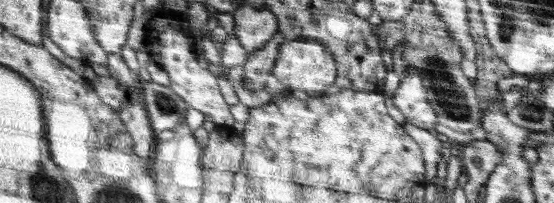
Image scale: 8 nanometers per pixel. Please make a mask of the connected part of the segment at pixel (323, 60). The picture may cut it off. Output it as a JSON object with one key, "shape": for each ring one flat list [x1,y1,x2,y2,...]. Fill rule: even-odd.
{"shape":[[299,39,280,45,278,60,274,64,274,75,279,82,286,84,292,93,298,90,305,92,323,92,335,78,335,59,333,52,322,43,311,39]]}

